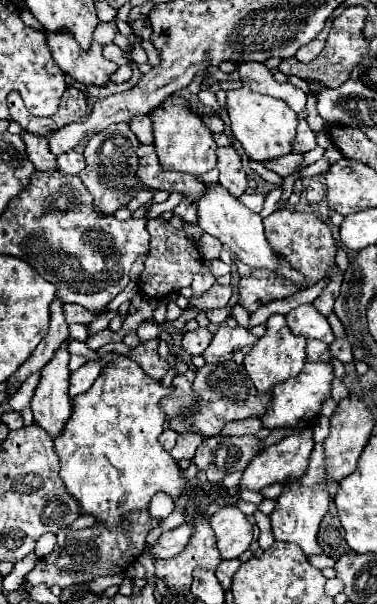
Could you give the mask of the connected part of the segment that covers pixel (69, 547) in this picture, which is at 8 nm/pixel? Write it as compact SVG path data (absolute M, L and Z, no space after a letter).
M147 510L147 512L131 512L131 526L119 528L119 532L107 532L103 524L95 524L83 530L59 530L53 552L37 560L37 566L33 568L33 572L26 575L25 581L31 586L45 584L51 588L53 584L57 584L61 588L67 588L75 584L77 580L89 582L95 576L119 574L127 570L131 560L137 560L137 556L145 548L147 534L157 526L161 526L161 520L153 518Z

